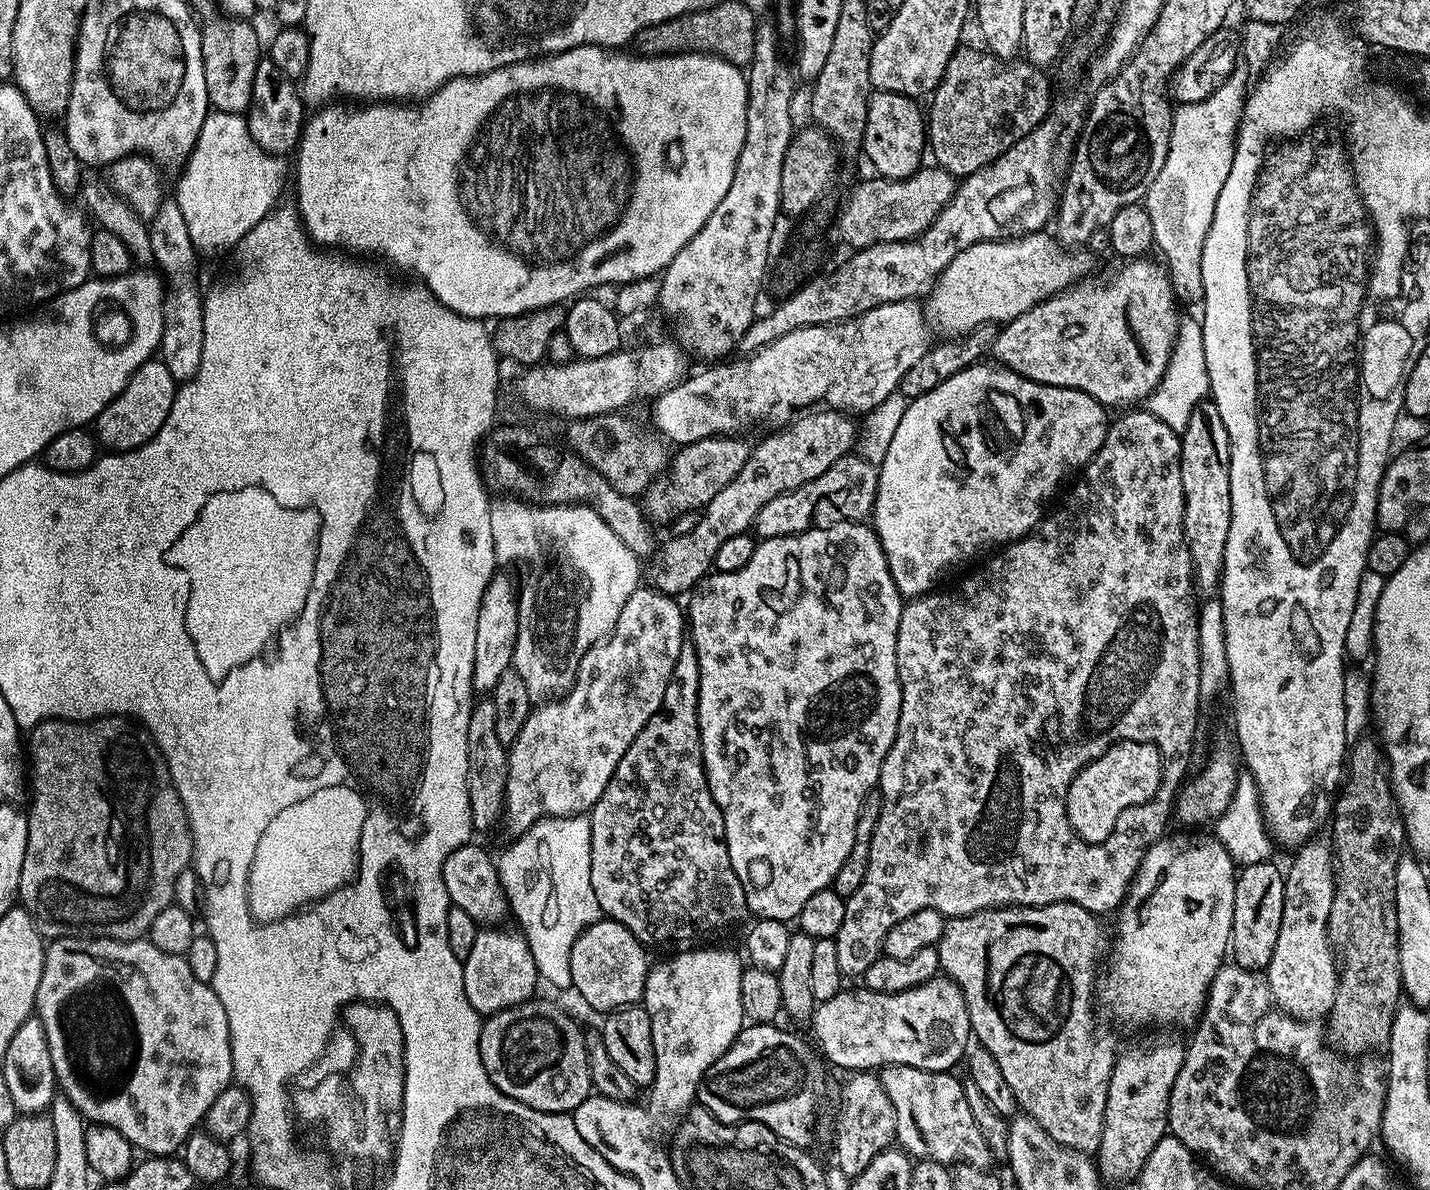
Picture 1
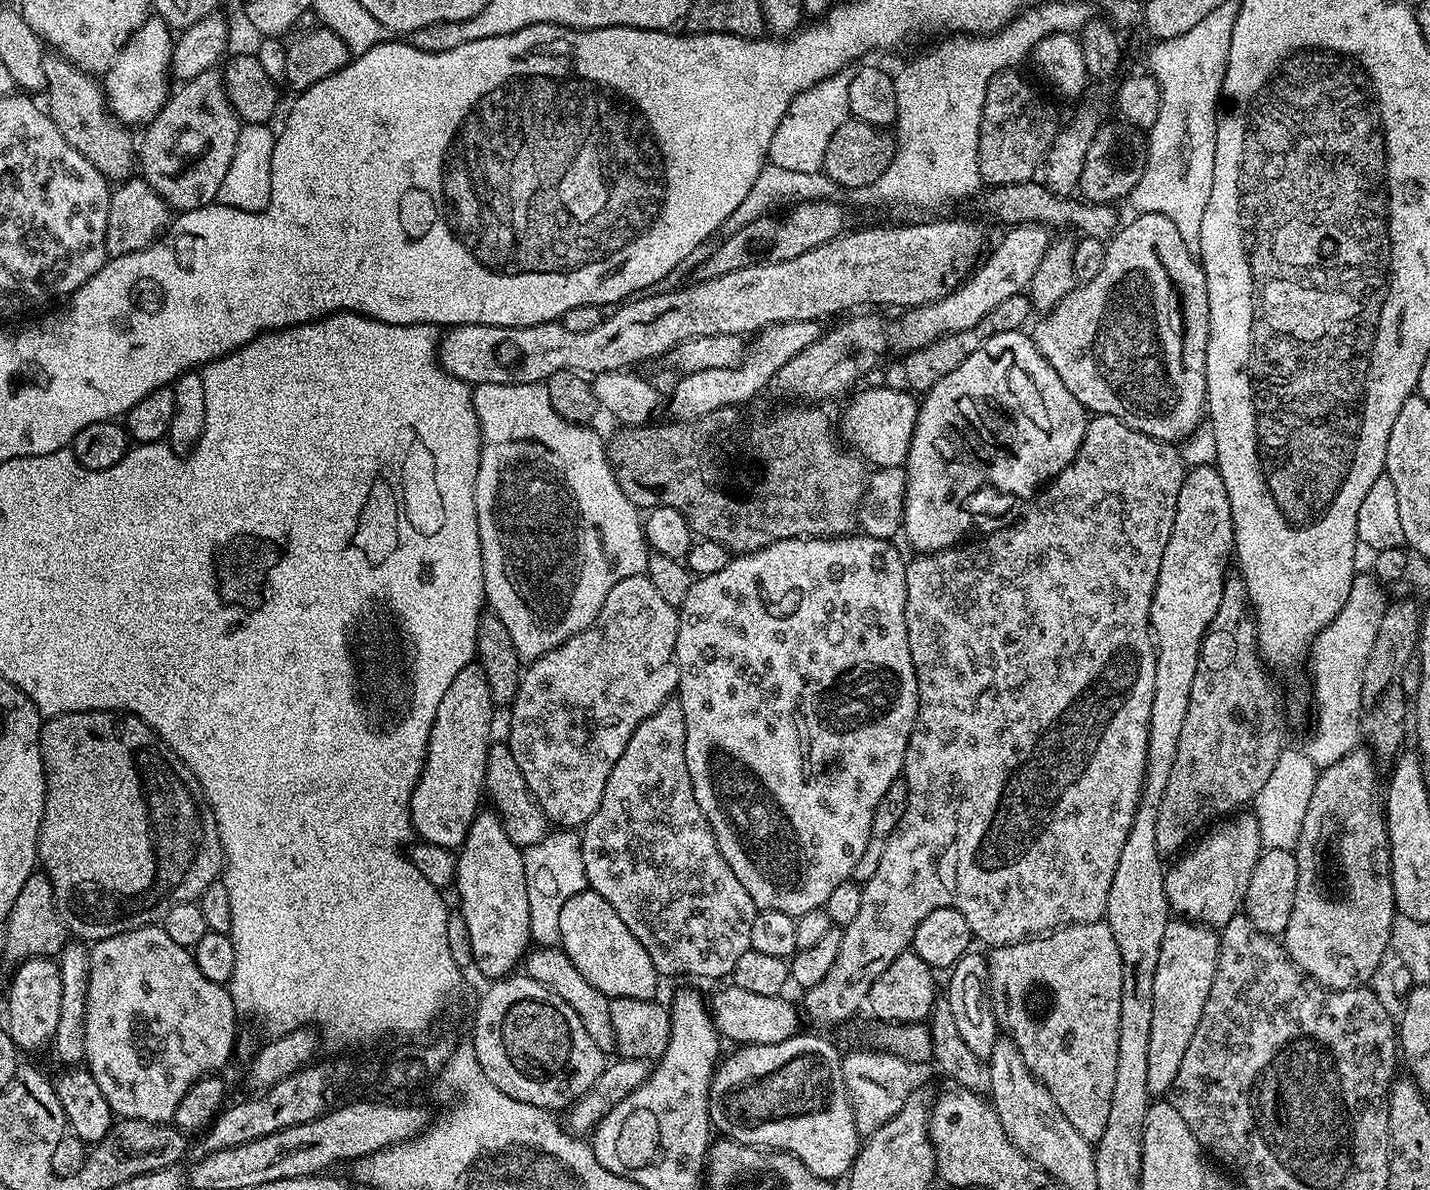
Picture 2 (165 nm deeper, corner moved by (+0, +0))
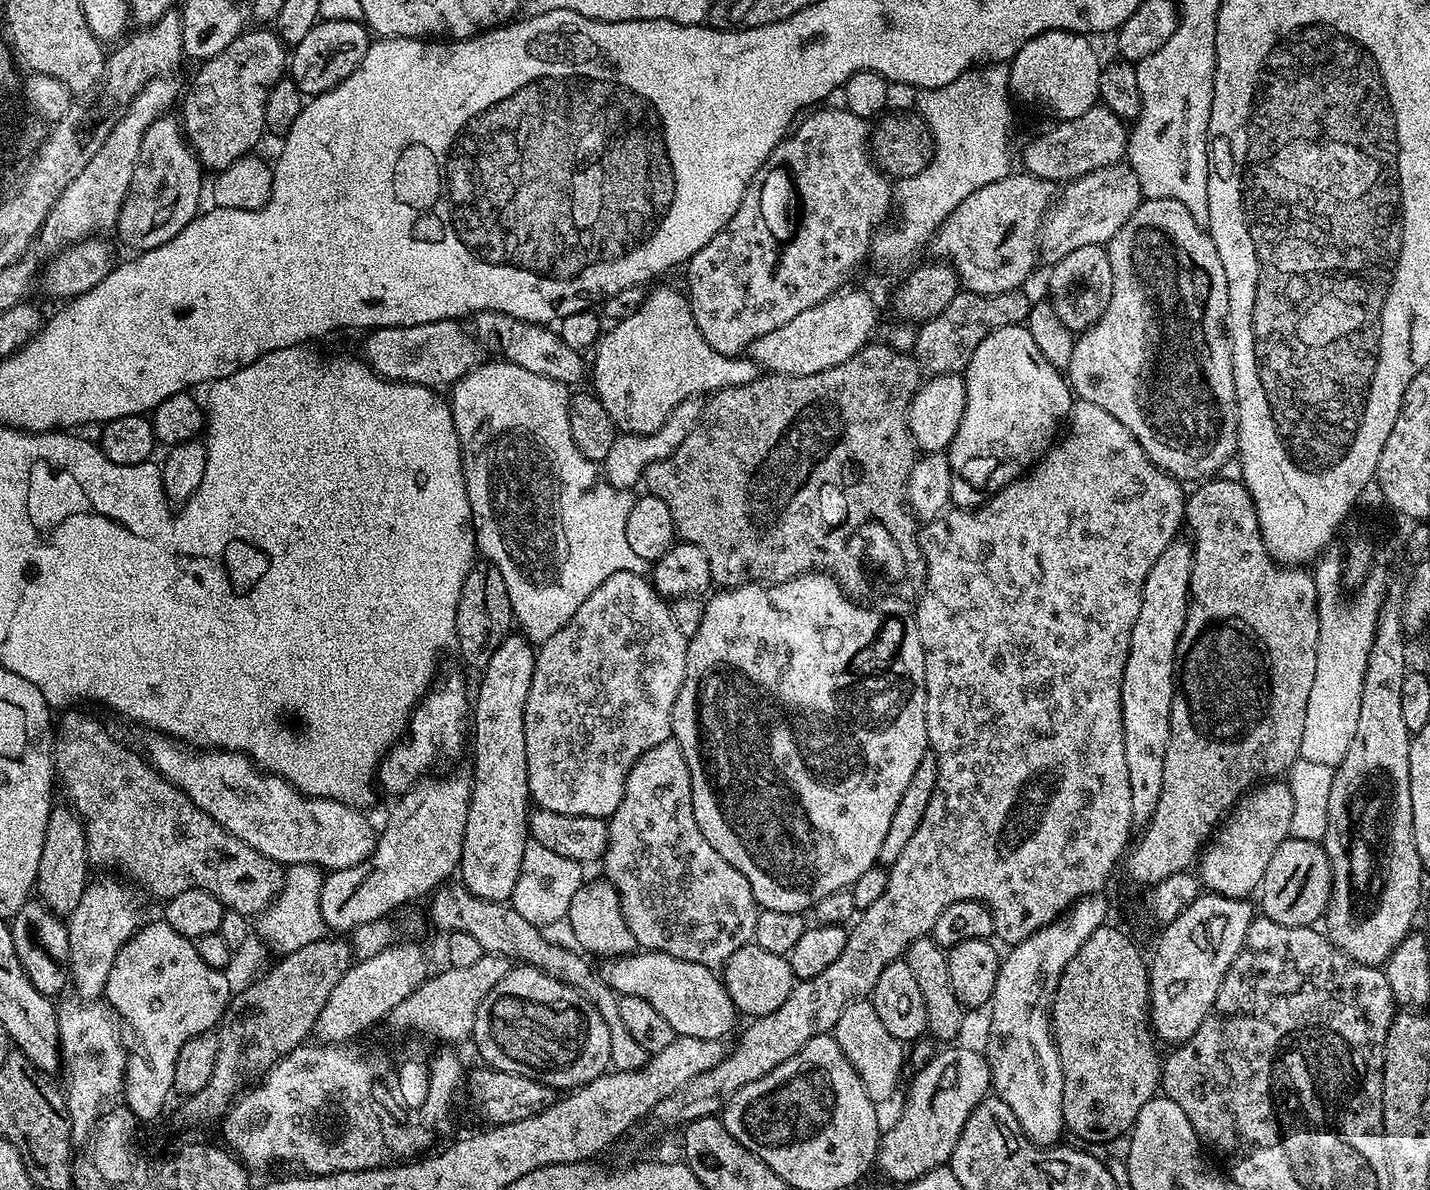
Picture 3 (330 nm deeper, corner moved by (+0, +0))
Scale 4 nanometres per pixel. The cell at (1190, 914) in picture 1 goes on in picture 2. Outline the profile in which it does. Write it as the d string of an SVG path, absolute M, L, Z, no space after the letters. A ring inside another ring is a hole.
M1248 810L1241 811L1224 822L1221 828L1213 827L1213 832L1205 840L1197 839L1179 857L1181 860L1165 871L1168 907L1177 917L1187 918L1198 924L1223 926L1241 911L1246 886L1250 886L1250 874L1254 874L1254 866L1262 851L1260 831L1255 815Z

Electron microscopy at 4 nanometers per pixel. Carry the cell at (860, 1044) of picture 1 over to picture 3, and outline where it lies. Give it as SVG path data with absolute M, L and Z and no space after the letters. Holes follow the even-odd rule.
M637 950L631 956L608 958L599 965L601 978L620 996L637 996L650 1002L677 1036L724 1040L736 1024L738 1013L724 986L723 979L713 969L698 962L686 962L670 954Z

